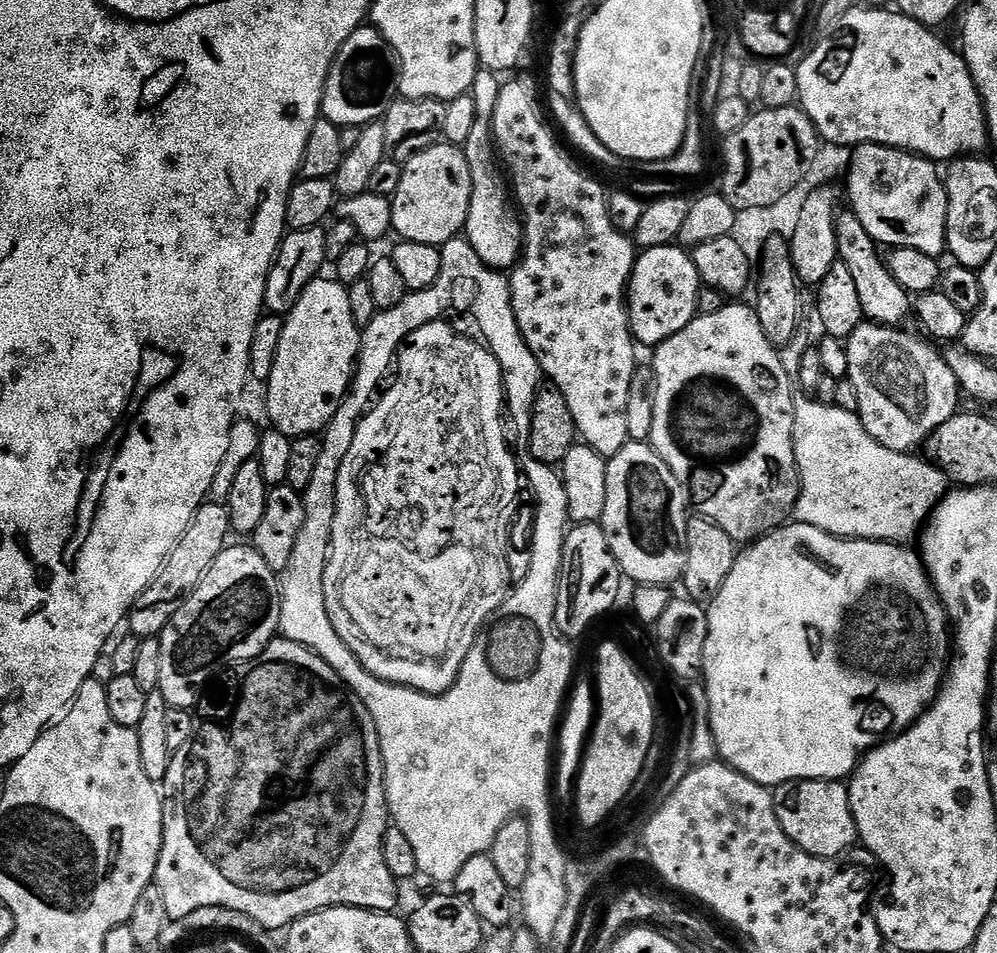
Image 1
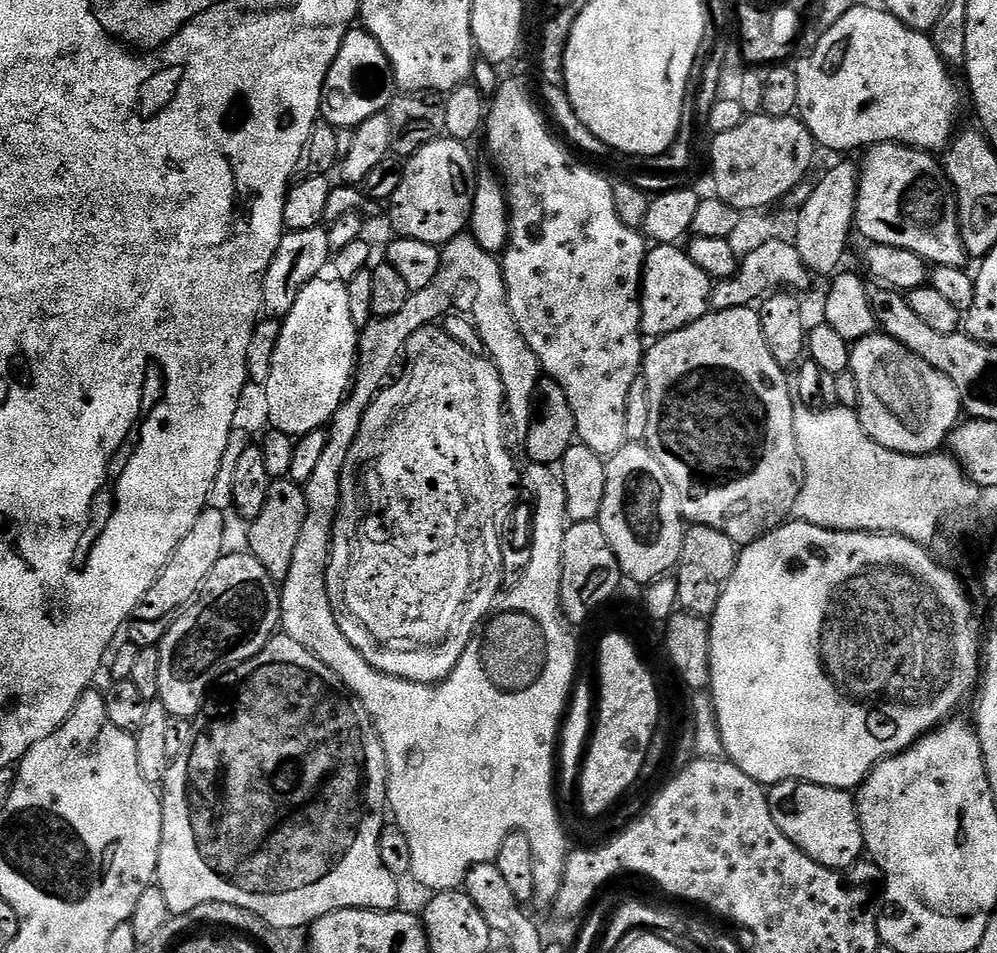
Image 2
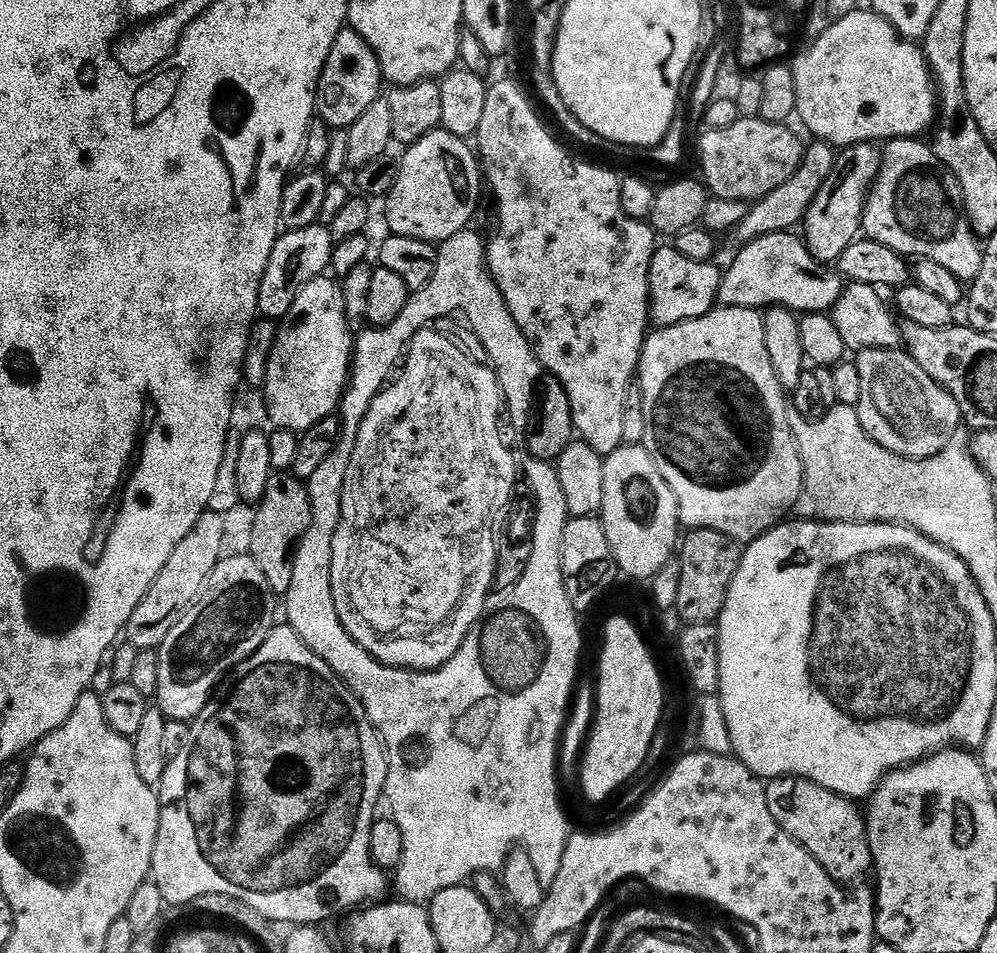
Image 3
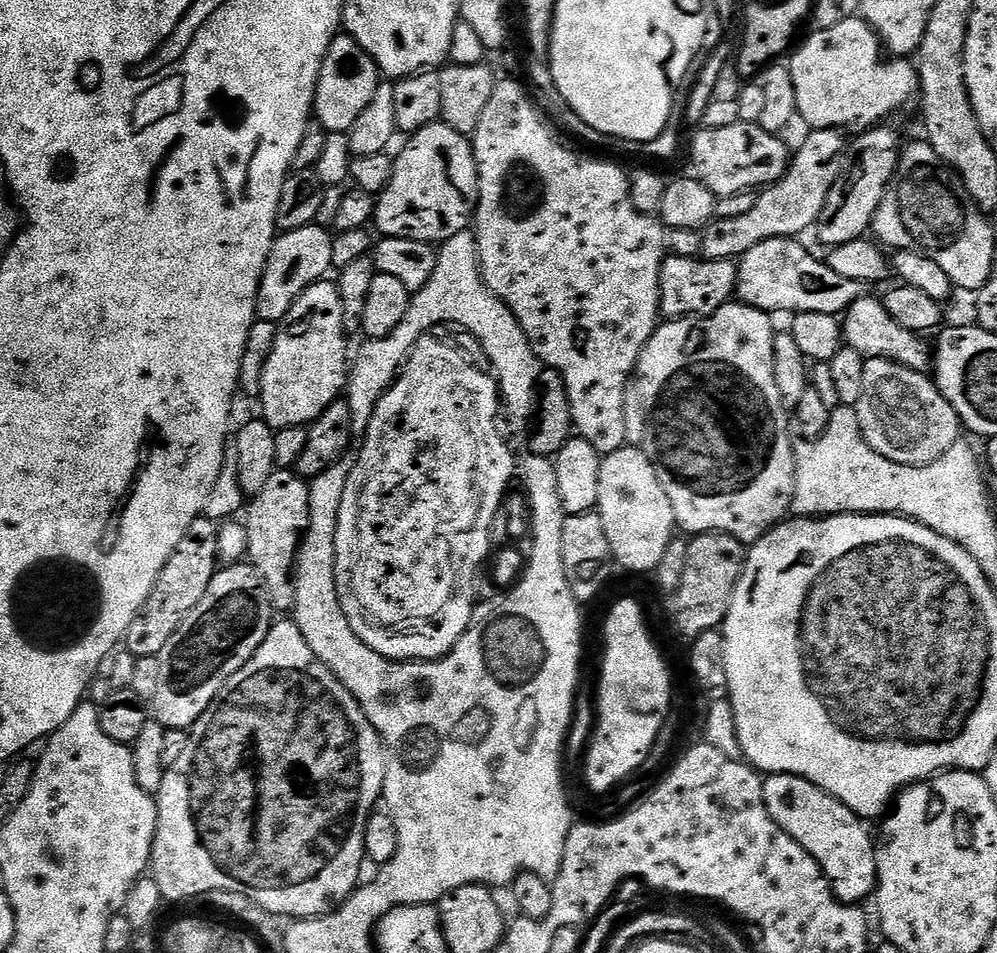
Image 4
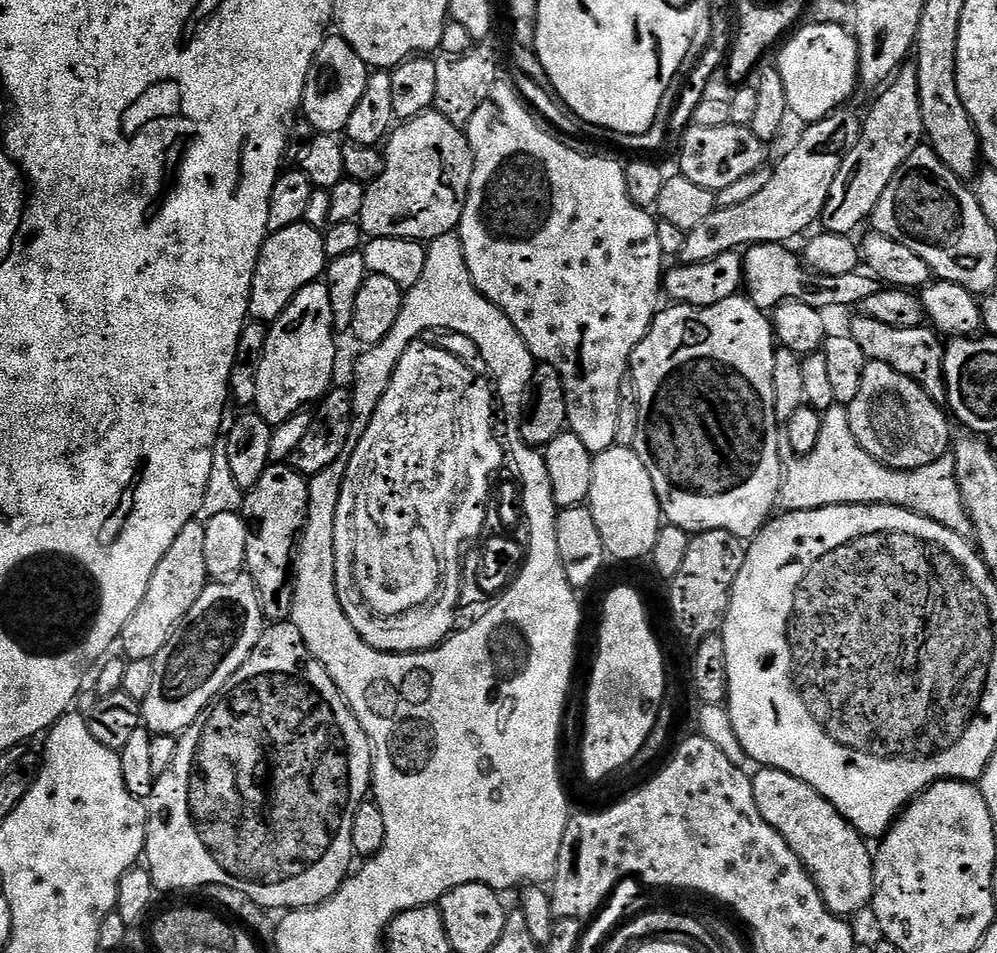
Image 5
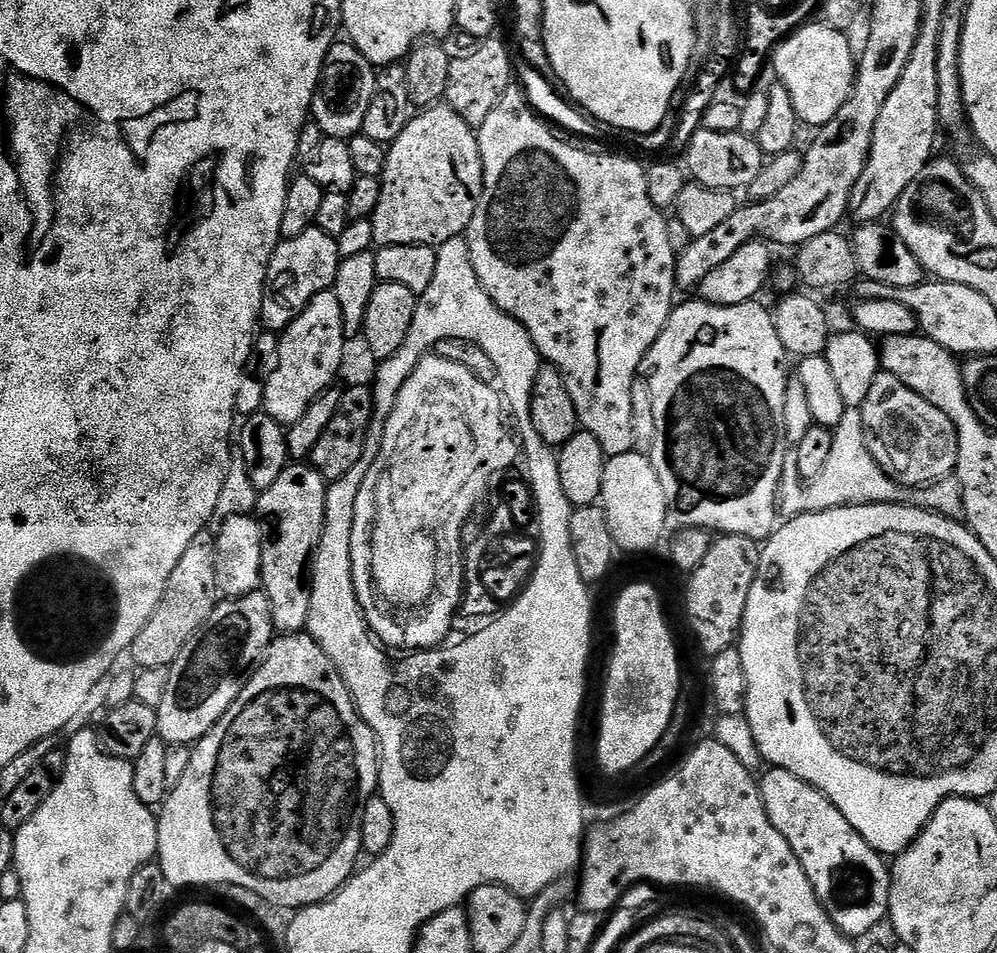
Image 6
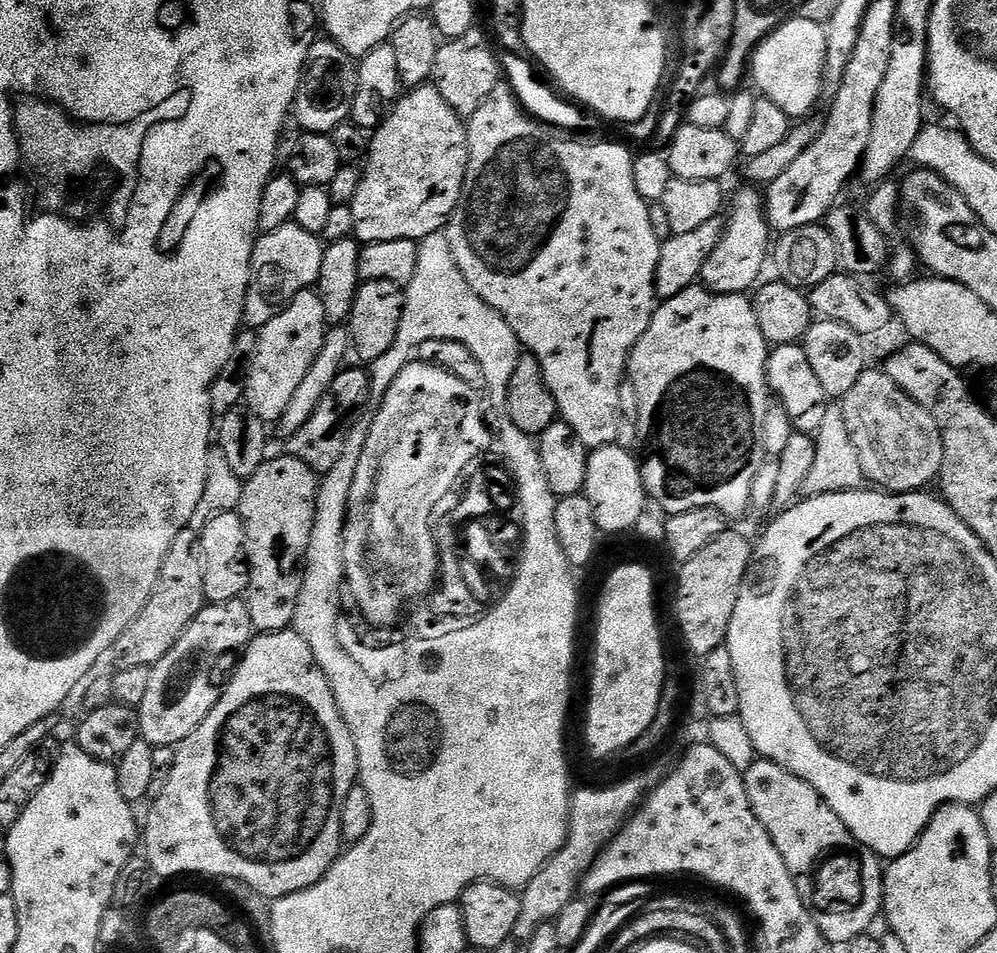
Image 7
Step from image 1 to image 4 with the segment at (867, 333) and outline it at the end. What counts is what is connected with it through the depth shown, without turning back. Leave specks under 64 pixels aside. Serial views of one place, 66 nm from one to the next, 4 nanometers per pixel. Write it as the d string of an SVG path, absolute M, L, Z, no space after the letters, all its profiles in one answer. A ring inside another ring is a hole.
M865 359L862 398L854 405L854 414L866 443L882 458L899 464L936 464L962 436L958 414L936 388L935 379L893 360Z

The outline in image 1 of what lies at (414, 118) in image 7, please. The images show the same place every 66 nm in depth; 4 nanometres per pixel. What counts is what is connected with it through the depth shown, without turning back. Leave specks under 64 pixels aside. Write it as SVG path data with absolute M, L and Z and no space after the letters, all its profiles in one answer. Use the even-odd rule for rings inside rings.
M447 142L435 144L410 158L402 166L402 182L390 197L392 232L400 240L442 246L463 233L470 214L472 179L463 151Z

